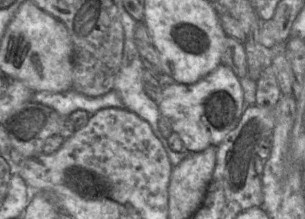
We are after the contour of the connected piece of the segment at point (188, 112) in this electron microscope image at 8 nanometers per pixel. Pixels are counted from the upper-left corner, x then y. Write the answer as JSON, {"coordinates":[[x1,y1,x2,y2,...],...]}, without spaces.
{"coordinates":[[221,63,194,84,175,82,163,88,159,111,169,119,173,132,179,135,188,152,201,152,211,145,217,147,236,127,246,107,240,79]]}

